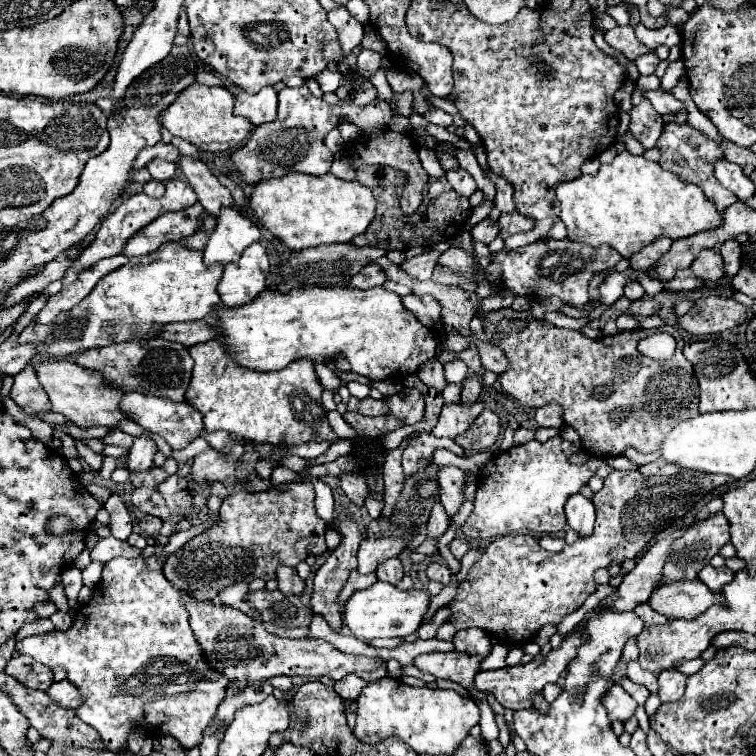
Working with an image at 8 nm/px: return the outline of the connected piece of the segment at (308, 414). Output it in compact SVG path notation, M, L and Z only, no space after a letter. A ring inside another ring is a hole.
M217 340L189 348L195 360L193 376L185 400L203 414L207 432L227 430L243 440L279 444L303 444L335 440L337 434L327 422L327 410L321 404L321 384L311 360L297 360L277 372L255 372L239 366Z

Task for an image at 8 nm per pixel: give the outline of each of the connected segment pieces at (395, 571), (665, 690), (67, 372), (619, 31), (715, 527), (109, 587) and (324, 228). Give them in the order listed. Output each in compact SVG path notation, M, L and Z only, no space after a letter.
M395 556L393 558L387 558L385 562L381 562L377 566L377 578L383 580L383 582L395 584L401 576L403 576L403 566L401 566L399 558L395 558Z
M675 668L661 672L661 678L659 678L659 698L661 698L661 702L679 700L683 696L685 682L687 682L687 676L681 674Z
M43 360L35 364L35 374L43 386L43 390L49 396L51 412L61 412L77 424L79 428L91 428L91 426L109 426L113 428L125 414L119 410L121 392L117 388L107 388L101 376L97 372L89 372L87 368L81 368L73 360Z
M627 24L627 26L615 26L613 30L607 30L607 32L605 32L605 40L607 40L607 44L609 44L611 48L623 52L629 60L635 60L637 56L651 52L645 44L641 44L641 42L637 40L635 28L629 26L629 24Z
M721 512L689 526L687 532L673 544L673 556L663 568L663 580L673 582L697 578L697 572L707 566L727 542L729 522Z
M117 557L105 564L91 604L81 608L69 630L23 638L17 642L17 652L27 654L49 668L65 668L67 678L73 680L73 686L77 686L83 696L83 702L75 712L83 722L91 724L99 732L105 750L117 752L127 746L131 732L155 726L159 726L161 734L173 736L189 750L213 720L219 702L225 698L229 680L219 672L213 672L209 662L203 660L201 644L197 644L193 630L189 628L189 614L179 600L179 592L169 584L169 580L165 580L161 570L147 570L145 558Z
M293 172L293 174L285 174L281 178L261 180L251 194L249 206L251 206L253 214L261 220L261 224L291 250L303 250L303 248L321 246L321 244L351 242L357 234L363 234L375 218L375 196L373 196L373 192L369 192L369 188L365 188L357 180L347 182L347 180L341 180L329 172L323 176Z

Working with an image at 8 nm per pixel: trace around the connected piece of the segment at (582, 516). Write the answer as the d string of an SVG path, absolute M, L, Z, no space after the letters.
M579 492L569 496L569 500L565 504L565 514L567 514L569 528L577 530L581 536L589 536L593 532L595 506L593 506L591 500L581 496Z

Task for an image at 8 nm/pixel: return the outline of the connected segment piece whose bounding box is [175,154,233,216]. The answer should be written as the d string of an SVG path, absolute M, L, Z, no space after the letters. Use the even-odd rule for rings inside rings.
M179 154L175 164L183 170L183 174L189 180L189 184L197 192L199 202L203 204L203 208L209 214L217 216L221 206L233 206L233 198L231 198L229 190L219 184L219 180L209 172L209 168L203 162L199 162L193 156Z

